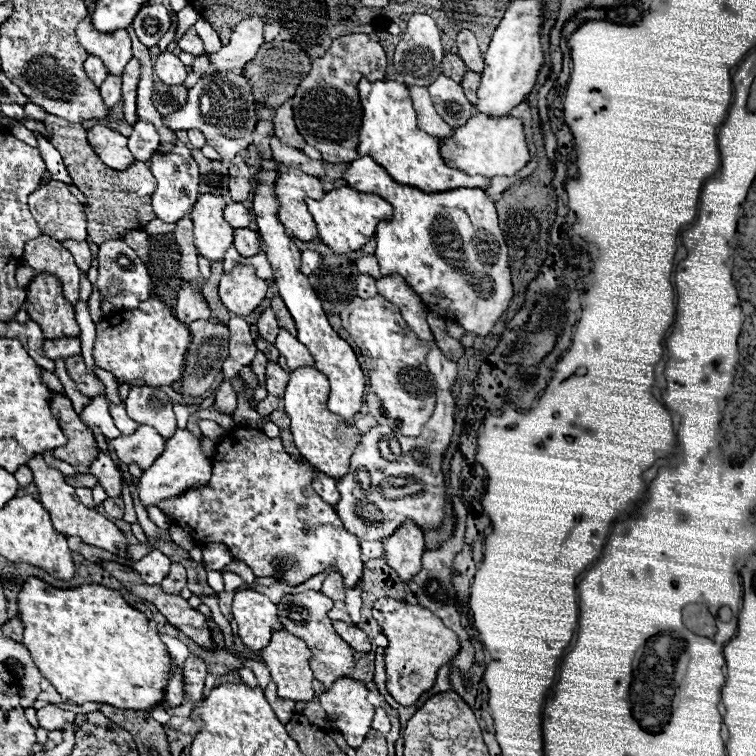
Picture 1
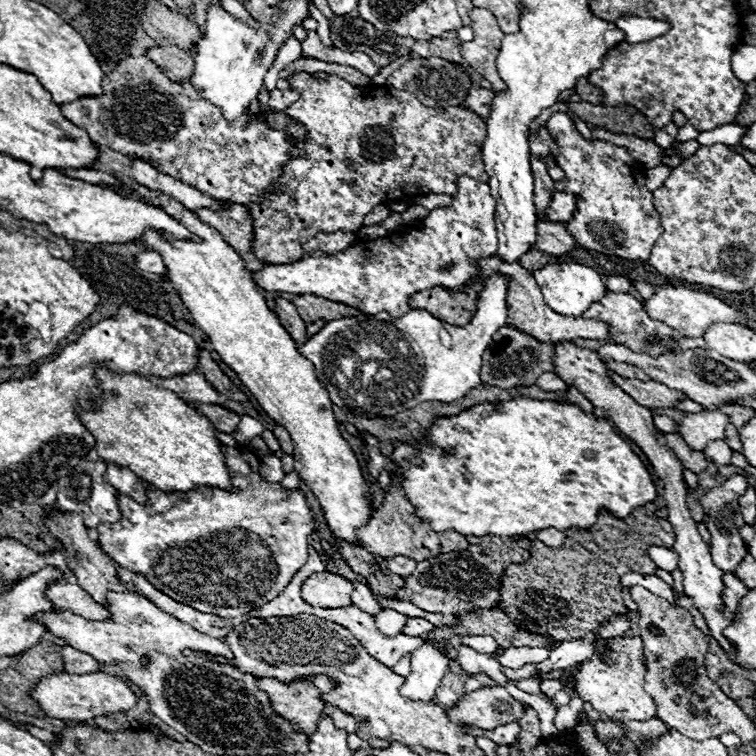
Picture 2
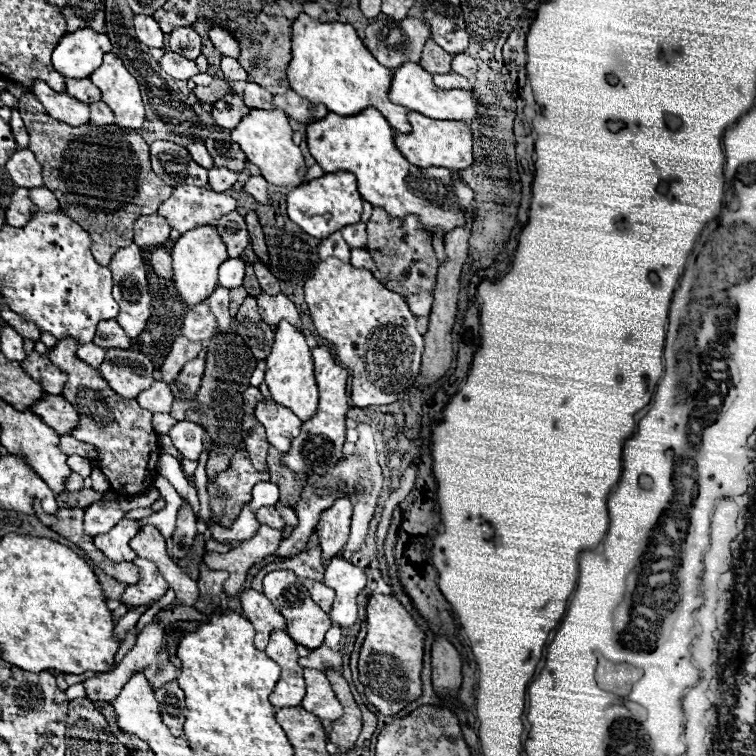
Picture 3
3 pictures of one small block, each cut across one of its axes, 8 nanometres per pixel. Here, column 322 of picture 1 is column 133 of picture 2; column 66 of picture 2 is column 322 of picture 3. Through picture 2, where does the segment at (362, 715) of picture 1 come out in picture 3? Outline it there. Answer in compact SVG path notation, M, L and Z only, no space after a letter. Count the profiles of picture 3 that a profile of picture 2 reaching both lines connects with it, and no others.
M304 668L304 680L306 680L306 696L302 700L302 708L320 720L338 720L342 716L342 706L338 698L332 692L332 686L324 672Z

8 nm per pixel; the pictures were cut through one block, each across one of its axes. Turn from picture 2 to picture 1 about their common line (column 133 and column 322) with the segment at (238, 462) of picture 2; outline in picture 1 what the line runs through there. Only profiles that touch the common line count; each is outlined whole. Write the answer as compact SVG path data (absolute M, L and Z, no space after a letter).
M234 428L226 432L216 446L216 454L212 460L212 478L206 482L206 486L188 488L186 492L170 500L162 500L158 508L170 516L172 524L182 526L194 538L194 544L226 544L232 556L246 562L258 578L278 576L288 584L298 584L316 572L324 572L328 566L336 566L338 572L342 572L346 588L354 588L364 570L364 562L360 558L360 542L354 534L346 532L334 506L326 504L314 492L312 478L314 470L308 464L292 460L284 452L280 438L268 438L262 430Z

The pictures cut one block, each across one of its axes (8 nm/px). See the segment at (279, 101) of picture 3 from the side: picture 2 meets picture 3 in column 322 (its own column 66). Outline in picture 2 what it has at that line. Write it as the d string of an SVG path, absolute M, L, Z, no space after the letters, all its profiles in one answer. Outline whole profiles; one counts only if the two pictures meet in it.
M146 54L130 56L118 62L116 70L112 70L106 80L112 80L112 92L106 92L100 98L84 98L68 106L60 106L62 114L76 126L84 128L90 138L108 146L124 156L134 160L144 160L152 164L158 172L168 174L212 198L232 200L236 204L248 206L250 202L260 202L260 194L274 188L274 180L282 176L282 166L292 158L304 158L304 148L290 142L290 134L284 130L274 130L262 120L258 114L248 122L242 116L236 122L226 122L222 112L206 102L190 82L176 84L172 82Z

